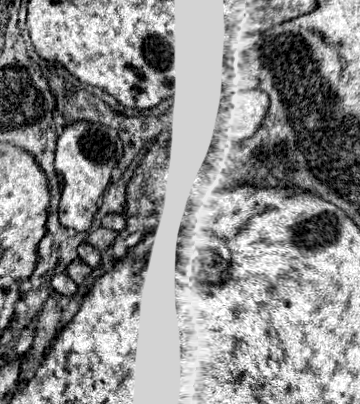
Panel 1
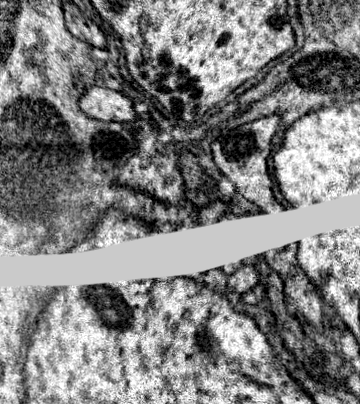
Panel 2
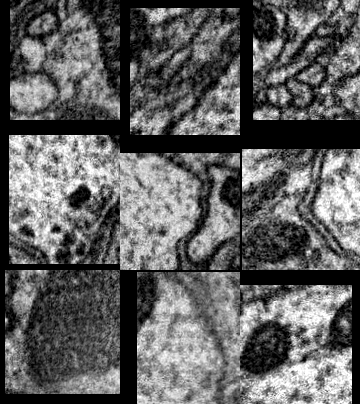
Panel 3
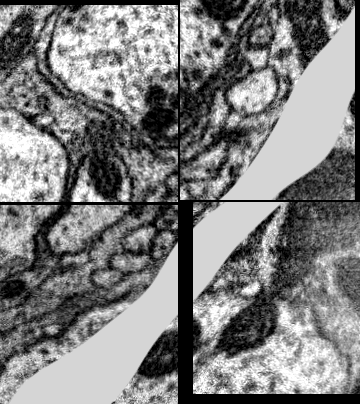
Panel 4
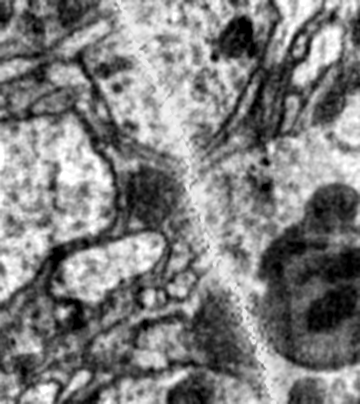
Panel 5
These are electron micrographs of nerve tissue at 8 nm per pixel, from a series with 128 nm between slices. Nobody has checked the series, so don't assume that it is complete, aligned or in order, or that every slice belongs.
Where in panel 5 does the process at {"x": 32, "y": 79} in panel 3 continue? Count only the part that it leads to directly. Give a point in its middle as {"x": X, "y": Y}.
{"x": 326, "y": 48}

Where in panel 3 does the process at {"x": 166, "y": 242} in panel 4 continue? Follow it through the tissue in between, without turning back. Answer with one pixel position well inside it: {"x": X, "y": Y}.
{"x": 302, "y": 92}

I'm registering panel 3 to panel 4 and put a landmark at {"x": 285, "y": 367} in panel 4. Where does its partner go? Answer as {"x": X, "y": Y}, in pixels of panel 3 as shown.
{"x": 148, "y": 372}

